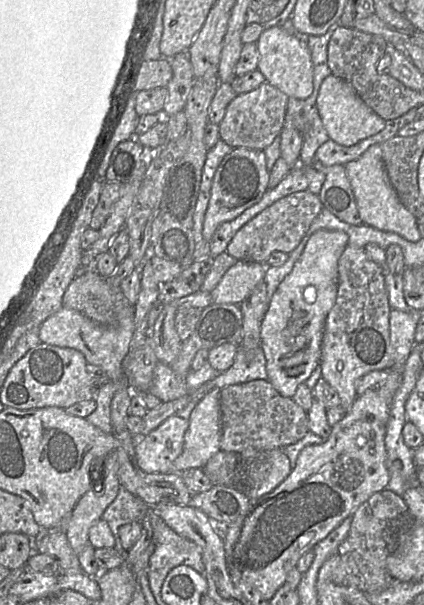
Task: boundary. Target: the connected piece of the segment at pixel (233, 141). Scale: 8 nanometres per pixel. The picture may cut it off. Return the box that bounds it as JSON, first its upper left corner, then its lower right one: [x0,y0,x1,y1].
[219,82,288,150]

